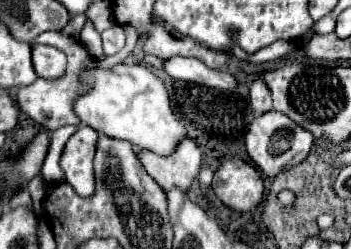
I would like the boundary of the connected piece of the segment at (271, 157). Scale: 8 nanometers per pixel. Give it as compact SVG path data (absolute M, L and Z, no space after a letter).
M267 112L267 114L255 116L255 120L251 122L249 132L245 136L245 146L247 146L251 160L261 168L261 172L267 178L273 180L283 170L289 170L291 166L295 166L295 164L303 162L303 158L307 158L307 154L311 152L311 146L313 146L313 136L311 136L311 132L307 132L301 126L297 126L295 122L291 122L285 114Z

